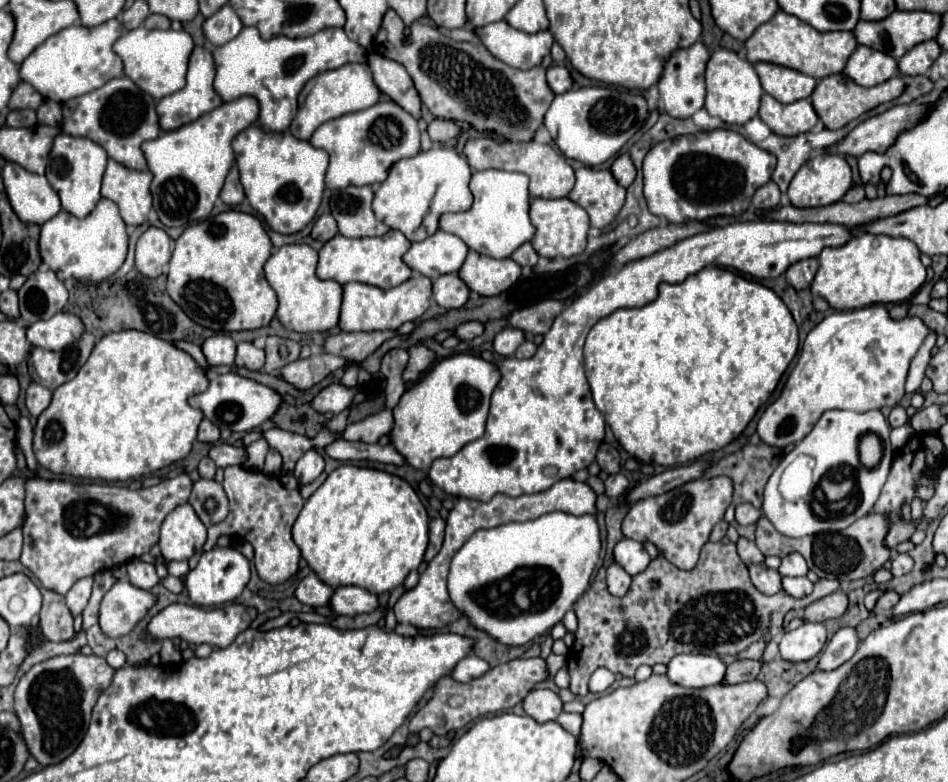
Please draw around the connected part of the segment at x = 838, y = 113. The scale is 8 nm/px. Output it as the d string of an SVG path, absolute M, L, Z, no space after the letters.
M832 74L832 76L826 76L822 78L814 92L812 92L812 104L814 104L814 110L818 114L818 118L824 122L826 128L830 130L838 130L842 126L846 126L848 122L856 120L860 114L876 108L878 104L882 102L890 102L890 100L896 100L900 94L904 92L904 80L902 76L894 76L878 86L872 86L872 88L862 88L858 86L856 82L844 82L844 78L840 74Z

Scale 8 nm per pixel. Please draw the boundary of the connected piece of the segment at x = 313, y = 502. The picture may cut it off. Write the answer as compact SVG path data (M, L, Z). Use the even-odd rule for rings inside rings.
M346 464L328 474L326 482L308 498L296 518L292 538L302 550L308 566L328 586L338 588L352 584L372 594L382 594L400 586L408 572L420 566L428 546L428 514L418 494L406 480L388 472Z

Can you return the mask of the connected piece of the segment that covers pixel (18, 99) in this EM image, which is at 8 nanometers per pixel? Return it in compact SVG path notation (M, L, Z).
M20 82L12 92L8 108L10 110L16 110L16 108L34 108L36 110L42 102L44 102L44 98L36 92L36 88L32 84Z

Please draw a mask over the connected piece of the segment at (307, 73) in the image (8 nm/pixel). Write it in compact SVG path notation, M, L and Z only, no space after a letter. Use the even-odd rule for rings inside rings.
M246 26L234 40L214 48L216 78L214 90L224 102L240 96L254 96L260 102L260 124L266 132L286 132L302 86L320 72L356 62L364 64L366 50L350 40L344 28L324 28L308 38L288 38L284 34L264 40L254 26Z

